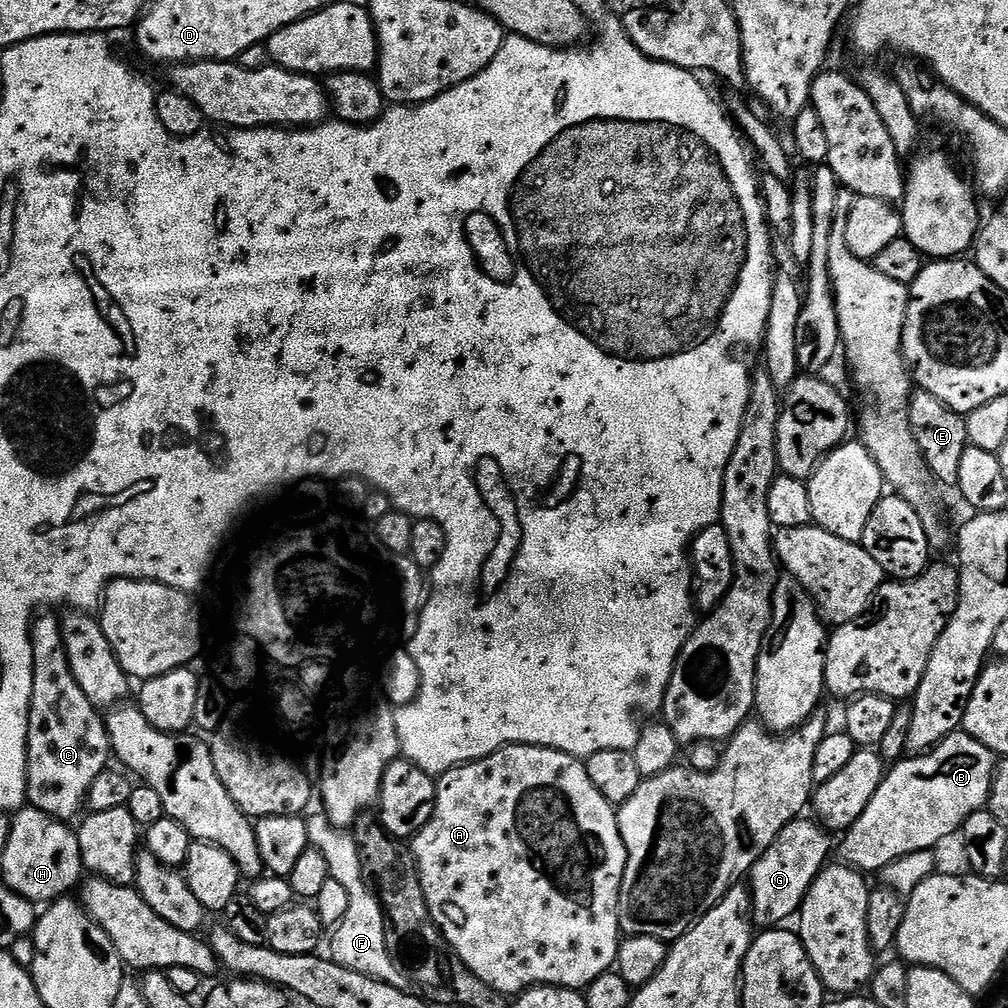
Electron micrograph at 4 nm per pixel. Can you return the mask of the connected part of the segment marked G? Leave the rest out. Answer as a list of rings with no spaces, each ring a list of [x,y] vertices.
[[[797,818],[784,827],[778,834],[778,838],[774,838],[774,842],[766,850],[766,854],[762,854],[762,858],[758,858],[758,862],[753,866],[750,873],[750,891],[752,894],[752,916],[757,925],[763,926],[765,929],[771,930],[777,926],[783,925],[783,920],[788,920],[797,915],[802,906],[802,902],[806,898],[806,894],[810,890],[810,886],[814,882],[816,875],[825,868],[829,863],[830,857],[833,855],[834,844],[831,844],[829,833],[815,819]]]

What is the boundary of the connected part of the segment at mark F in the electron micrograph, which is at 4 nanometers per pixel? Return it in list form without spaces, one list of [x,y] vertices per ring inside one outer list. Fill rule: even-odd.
[[[323,814],[309,815],[307,821],[309,845],[318,850],[322,858],[326,858],[330,879],[341,884],[346,894],[350,894],[350,907],[346,909],[346,918],[342,918],[342,922],[336,925],[331,933],[333,936],[330,959],[338,966],[346,966],[358,974],[372,976],[376,980],[392,984],[395,988],[404,988],[406,977],[386,950],[384,912],[362,878],[355,835],[347,828],[334,826],[334,822],[330,822],[328,816]]]

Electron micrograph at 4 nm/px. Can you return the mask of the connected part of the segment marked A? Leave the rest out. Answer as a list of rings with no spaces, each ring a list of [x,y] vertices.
[[[509,744],[507,748],[499,748],[481,760],[470,764],[462,764],[452,768],[436,780],[436,805],[434,814],[426,826],[413,836],[410,841],[412,854],[416,858],[416,867],[420,869],[422,890],[426,894],[428,909],[432,920],[440,928],[441,934],[451,946],[458,958],[482,982],[486,982],[496,992],[503,992],[512,998],[517,994],[542,984],[552,988],[587,989],[594,978],[603,972],[613,971],[616,955],[620,949],[622,933],[620,930],[620,887],[628,861],[628,851],[622,842],[620,822],[617,809],[590,782],[590,774],[586,774],[584,760],[559,752],[553,748],[535,748],[533,744]]]

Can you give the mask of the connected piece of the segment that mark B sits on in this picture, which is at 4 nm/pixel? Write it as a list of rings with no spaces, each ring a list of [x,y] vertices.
[[[961,730],[951,732],[941,744],[926,753],[912,754],[895,761],[885,771],[878,794],[870,798],[870,806],[862,810],[862,818],[858,818],[858,822],[854,822],[854,826],[843,833],[841,840],[844,841],[838,844],[839,859],[861,874],[880,874],[886,866],[890,866],[890,862],[906,854],[927,852],[935,849],[935,844],[942,843],[947,836],[955,837],[967,819],[987,805],[997,759],[996,753]]]

